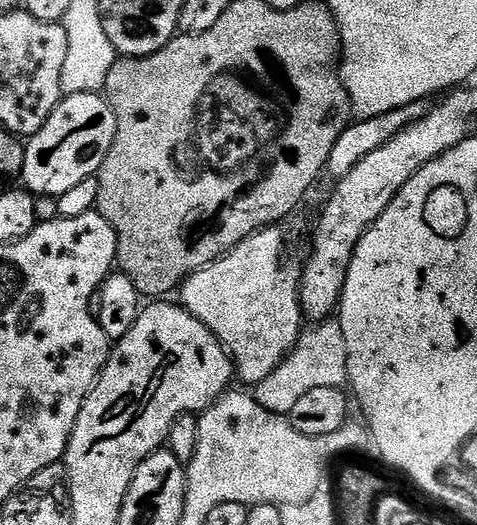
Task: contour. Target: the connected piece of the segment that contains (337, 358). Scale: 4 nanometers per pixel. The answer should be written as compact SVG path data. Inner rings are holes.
M329 318L310 328L300 335L298 343L269 378L263 379L254 387L254 398L265 410L287 416L294 408L295 402L309 390L327 387L340 389L346 385L347 351L339 322Z

